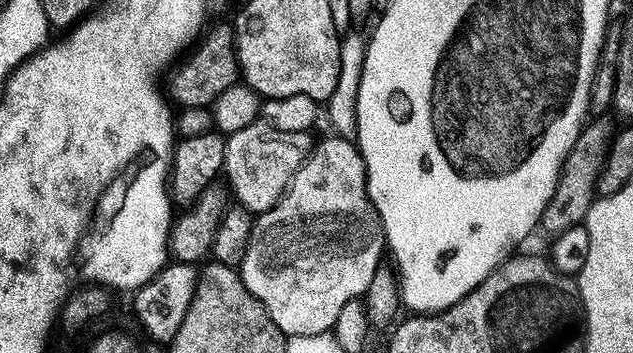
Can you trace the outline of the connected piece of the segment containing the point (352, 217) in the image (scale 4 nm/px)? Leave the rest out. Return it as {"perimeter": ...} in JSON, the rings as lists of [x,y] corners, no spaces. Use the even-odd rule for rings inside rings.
{"perimeter":[[[337,135],[329,136],[322,138],[321,141],[319,139],[313,144],[308,157],[298,167],[297,173],[293,175],[292,181],[289,182],[284,194],[274,203],[272,209],[259,214],[253,220],[252,234],[248,240],[248,245],[244,248],[244,258],[240,260],[238,266],[242,283],[246,283],[250,295],[254,295],[254,299],[258,299],[262,303],[262,307],[266,307],[270,319],[274,319],[276,326],[288,337],[318,335],[319,333],[329,332],[336,324],[338,311],[342,311],[342,307],[346,307],[346,303],[364,297],[367,288],[370,287],[370,281],[374,277],[375,269],[382,262],[382,256],[380,256],[380,249],[382,253],[380,216],[368,197],[368,172],[364,170],[364,160],[360,150],[346,138]]]}

